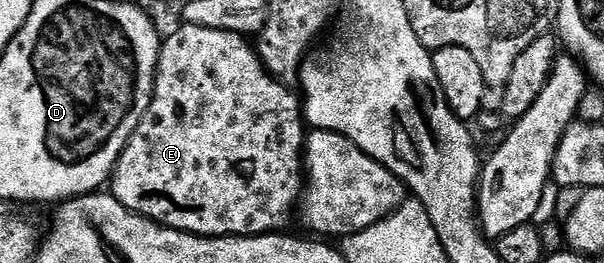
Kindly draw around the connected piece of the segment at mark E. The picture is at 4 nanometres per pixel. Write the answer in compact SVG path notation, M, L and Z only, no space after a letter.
M186 24L180 25L180 30L175 30L171 35L162 39L159 48L159 67L155 69L155 91L151 97L149 108L145 112L145 116L141 120L141 124L133 132L133 136L129 140L129 144L121 152L119 163L115 165L115 173L109 182L110 193L115 195L115 198L126 208L132 210L134 214L144 214L146 218L151 218L154 222L161 226L168 226L170 230L183 230L187 234L197 234L200 236L210 236L212 238L225 238L228 236L254 236L257 234L273 234L283 232L288 229L287 225L291 222L291 213L296 213L297 203L300 201L301 195L305 189L305 115L301 105L301 98L298 93L291 91L292 87L286 82L280 82L278 78L273 77L266 68L263 67L263 62L259 58L259 51L254 45L251 46L246 37L233 32L225 32L217 28L205 28L204 26L189 26Z

